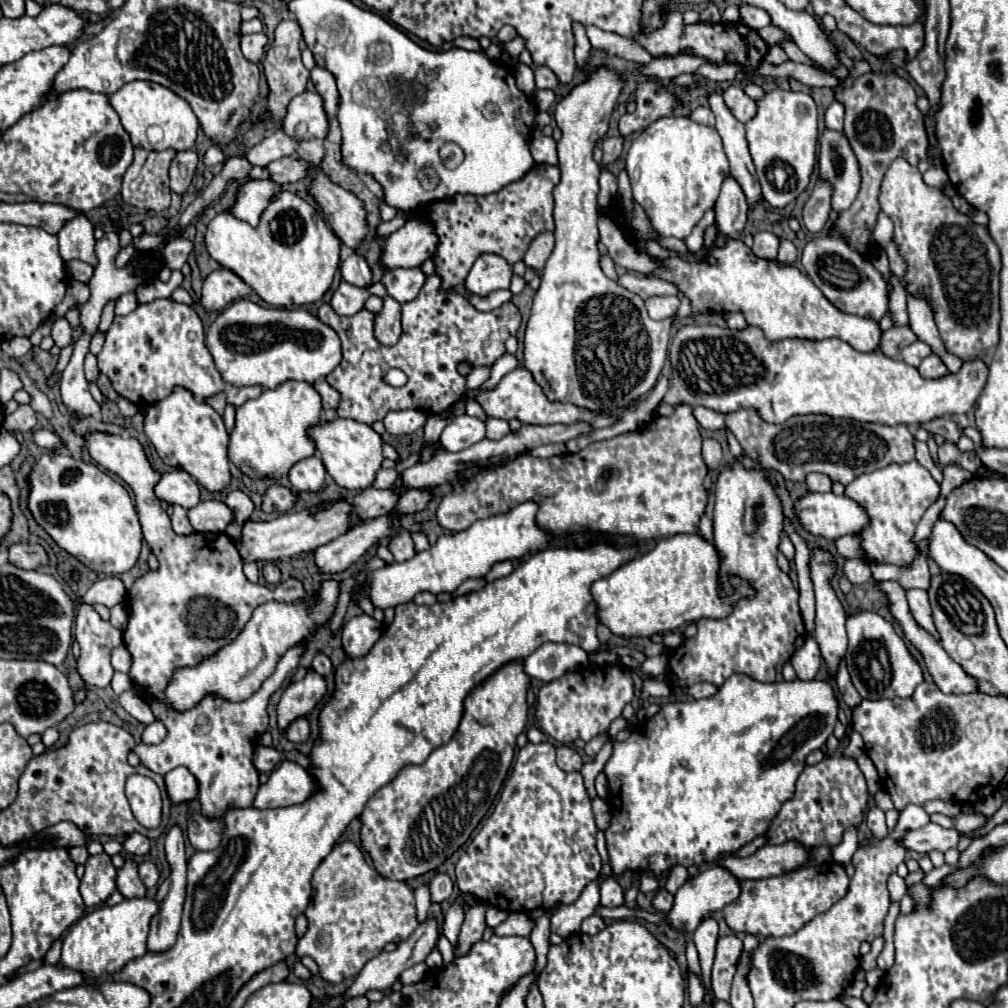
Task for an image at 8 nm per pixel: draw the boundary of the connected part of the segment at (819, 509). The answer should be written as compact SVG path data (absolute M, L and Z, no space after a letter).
M808 493L798 501L796 511L800 523L812 535L822 535L826 539L858 535L862 533L862 527L870 523L870 519L866 519L866 509L860 503L834 493Z

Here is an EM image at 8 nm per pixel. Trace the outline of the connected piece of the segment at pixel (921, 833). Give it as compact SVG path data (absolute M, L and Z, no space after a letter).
M928 823L922 829L914 829L914 831L906 831L906 835L902 837L900 845L904 849L912 849L920 855L928 855L930 851L946 851L950 847L956 847L960 839L960 833L956 829L942 829L936 823Z

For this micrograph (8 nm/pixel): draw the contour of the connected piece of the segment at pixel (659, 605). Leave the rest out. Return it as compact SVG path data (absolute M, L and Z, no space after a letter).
M694 533L694 535L672 535L670 539L662 539L662 543L656 543L656 547L650 549L648 553L634 557L632 561L624 563L614 573L598 579L592 585L592 595L594 595L594 601L598 603L598 619L606 627L610 627L610 631L618 637L632 637L632 635L650 637L650 635L656 635L656 633L676 631L676 629L680 629L688 623L694 623L698 619L704 619L704 617L724 619L732 613L734 603L738 603L738 599L754 597L754 587L750 585L750 581L744 581L744 579L732 575L728 579L732 593L722 595L720 593L722 581L718 579L720 563L722 563L722 557L718 555L716 547L698 533Z

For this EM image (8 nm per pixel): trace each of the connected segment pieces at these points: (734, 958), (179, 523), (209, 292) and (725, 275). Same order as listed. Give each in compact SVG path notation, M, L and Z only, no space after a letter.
M736 935L718 939L714 967L712 967L712 989L716 999L728 1001L730 985L732 985L732 977L734 977L740 953L742 953L742 941Z
M174 505L174 513L172 513L172 527L178 535L190 535L194 533L194 527L190 527L188 521L188 511L180 505Z
M220 267L218 271L212 271L204 285L202 285L202 307L206 313L216 313L222 311L228 303L248 297L252 293L252 289L240 279L236 277L232 271Z
M708 227L704 235L704 249L718 259L718 265L706 263L686 263L682 259L668 259L664 267L656 269L654 275L676 283L680 293L692 301L692 313L744 313L748 325L756 325L764 331L770 341L782 341L788 337L822 341L830 337L838 337L850 343L856 351L862 353L878 353L878 343L882 337L882 329L876 321L866 317L856 317L838 311L814 283L802 275L792 265L782 265L778 261L768 261L756 257L750 247L746 247L740 239L728 241L722 249L708 249L716 235L716 227Z

